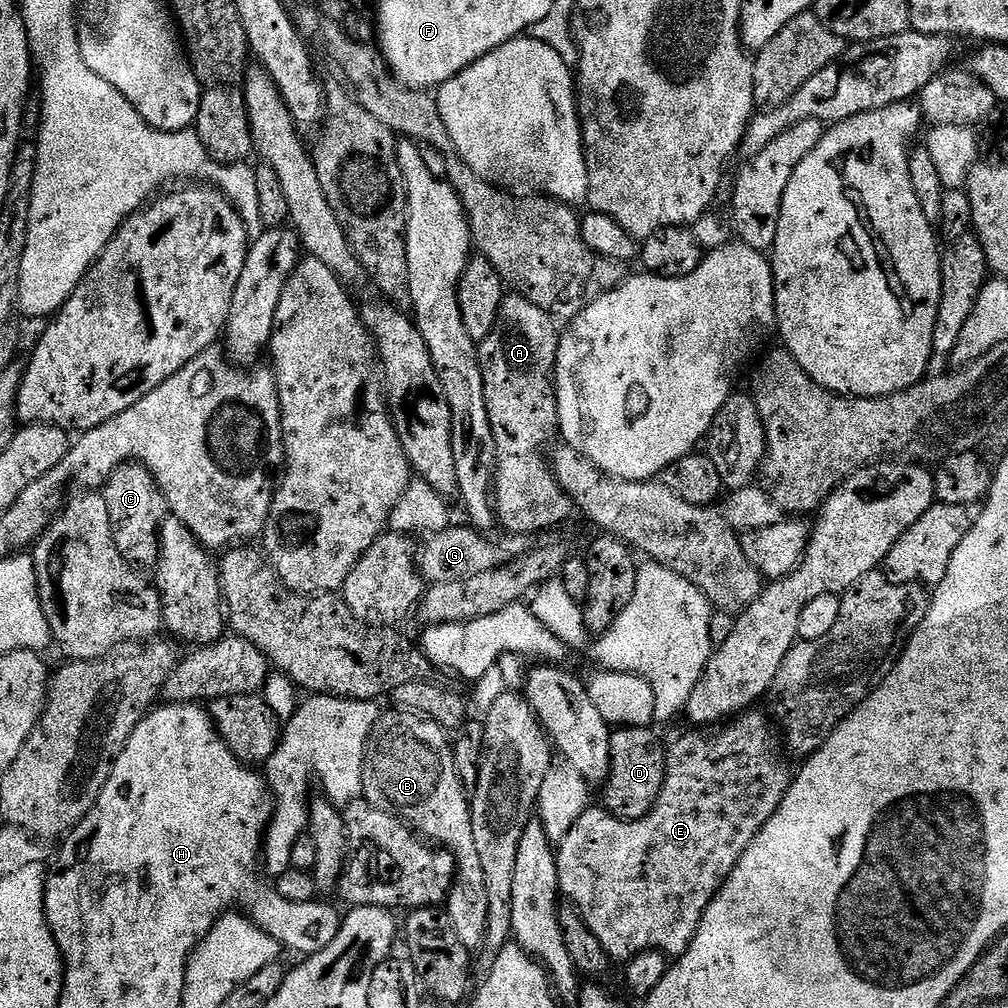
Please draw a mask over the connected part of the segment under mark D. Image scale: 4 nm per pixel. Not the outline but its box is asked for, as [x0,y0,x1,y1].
[602,728,664,820]

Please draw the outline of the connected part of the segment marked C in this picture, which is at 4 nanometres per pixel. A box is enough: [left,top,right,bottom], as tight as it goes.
[102,464,170,570]

